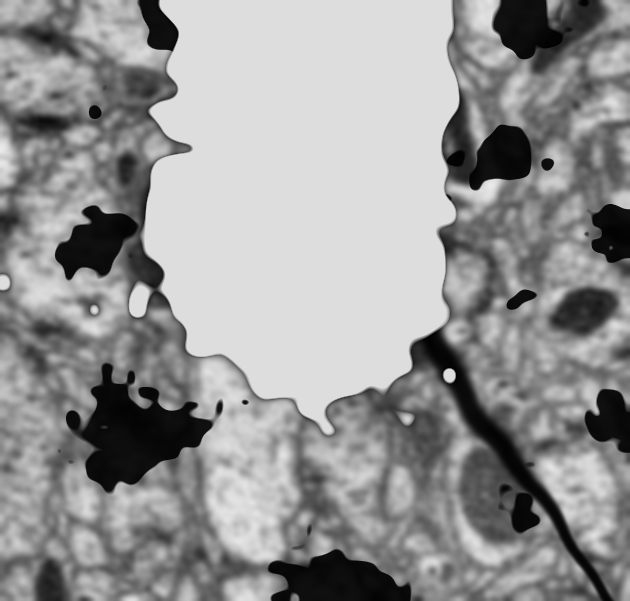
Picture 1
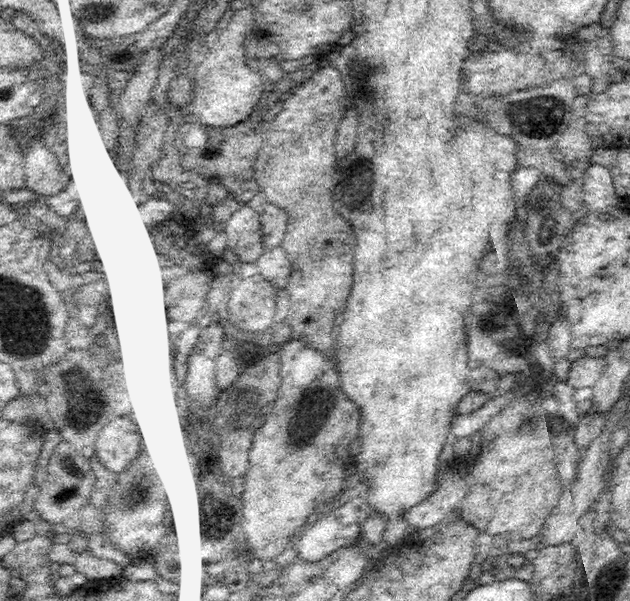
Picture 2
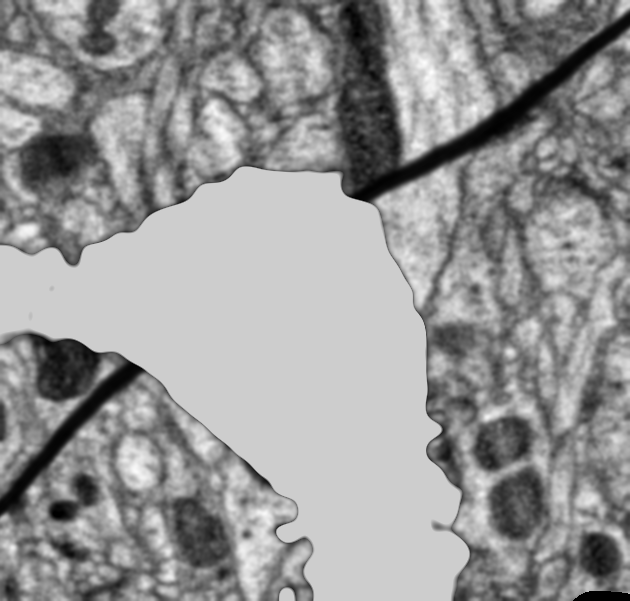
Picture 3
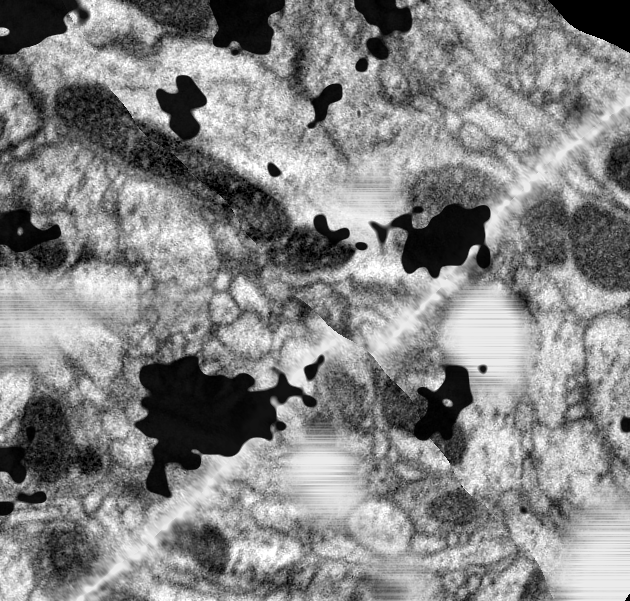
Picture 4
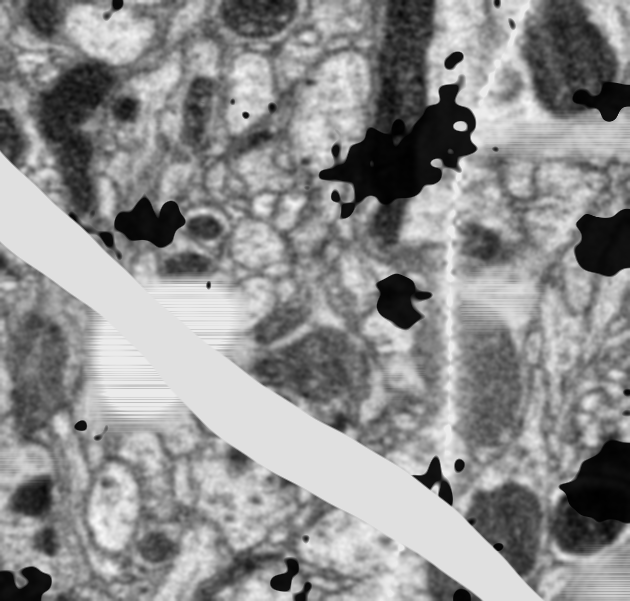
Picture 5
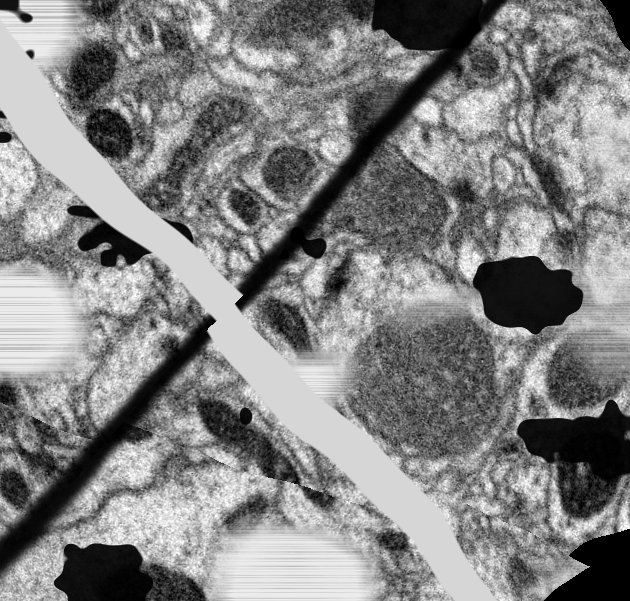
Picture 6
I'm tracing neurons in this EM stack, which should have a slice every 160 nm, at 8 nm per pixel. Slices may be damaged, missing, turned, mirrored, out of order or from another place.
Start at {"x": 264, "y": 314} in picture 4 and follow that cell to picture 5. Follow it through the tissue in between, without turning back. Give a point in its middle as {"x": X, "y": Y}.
{"x": 287, "y": 216}

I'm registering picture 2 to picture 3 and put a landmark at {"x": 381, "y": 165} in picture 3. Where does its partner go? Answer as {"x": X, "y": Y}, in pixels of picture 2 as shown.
{"x": 382, "y": 122}

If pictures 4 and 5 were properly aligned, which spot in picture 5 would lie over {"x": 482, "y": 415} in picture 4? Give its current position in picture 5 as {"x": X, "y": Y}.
{"x": 272, "y": 500}

